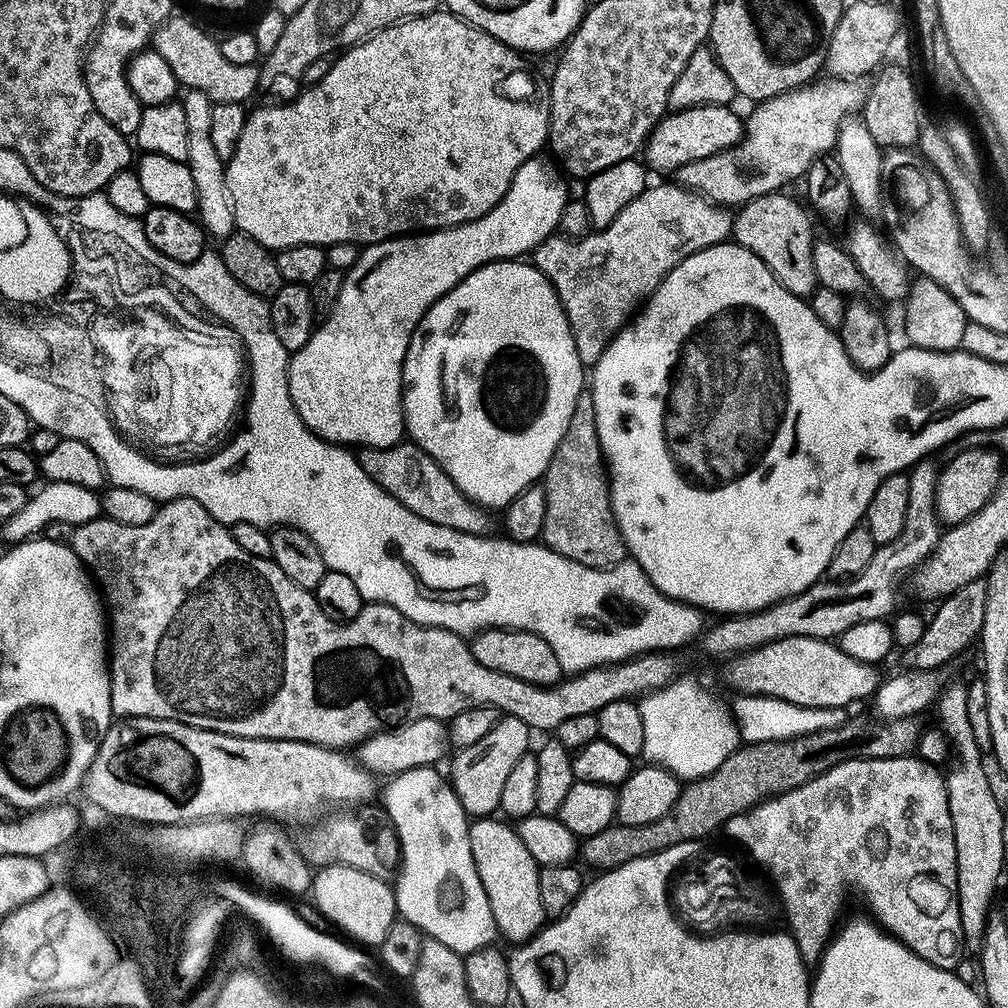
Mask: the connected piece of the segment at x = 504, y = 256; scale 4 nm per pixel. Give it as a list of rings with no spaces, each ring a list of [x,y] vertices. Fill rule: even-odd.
[[[544,154],[531,156],[525,164],[518,166],[518,170],[510,182],[510,190],[506,190],[502,202],[498,202],[498,206],[494,206],[494,210],[490,210],[482,218],[471,220],[465,224],[456,224],[453,228],[424,230],[419,234],[405,234],[390,240],[381,240],[378,244],[367,245],[357,255],[354,266],[344,273],[342,290],[338,294],[338,302],[334,302],[331,312],[327,313],[325,320],[328,321],[325,324],[323,321],[313,331],[310,342],[306,342],[306,346],[302,346],[296,352],[291,353],[288,361],[288,393],[294,402],[296,412],[300,415],[302,422],[308,429],[315,432],[316,435],[321,436],[323,440],[331,440],[333,444],[341,446],[353,446],[352,444],[356,444],[355,446],[363,446],[365,448],[389,448],[401,443],[405,439],[404,359],[406,358],[406,350],[412,341],[414,330],[418,326],[418,322],[428,313],[428,308],[434,302],[438,302],[438,298],[445,296],[454,286],[461,284],[471,272],[478,270],[483,264],[492,264],[496,260],[510,260],[523,257],[523,252],[531,253],[543,240],[548,239],[560,227],[562,206],[566,206],[566,202],[570,198],[570,192],[568,192],[567,186],[564,185],[565,177],[562,175],[561,169],[547,155],[545,156]]]

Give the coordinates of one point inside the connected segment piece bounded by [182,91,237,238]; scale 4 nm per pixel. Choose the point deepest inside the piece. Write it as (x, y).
(215, 211)

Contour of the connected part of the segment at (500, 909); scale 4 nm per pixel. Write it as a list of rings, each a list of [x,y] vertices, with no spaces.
[[[476,818],[469,823],[470,850],[482,890],[488,895],[497,933],[508,940],[516,940],[512,942],[523,942],[532,939],[546,923],[542,898],[538,894],[541,865],[537,864],[530,850],[526,850],[519,831],[511,823],[496,819]]]

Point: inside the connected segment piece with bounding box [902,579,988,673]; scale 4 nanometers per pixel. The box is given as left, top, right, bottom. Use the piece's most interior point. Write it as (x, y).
(959, 617)

